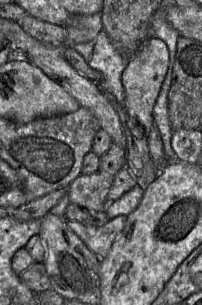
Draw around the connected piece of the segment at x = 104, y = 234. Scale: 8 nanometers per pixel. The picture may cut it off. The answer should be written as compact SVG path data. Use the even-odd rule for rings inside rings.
M117 216L99 227L86 226L72 220L67 220L67 225L99 259L104 259L125 222L125 216Z

